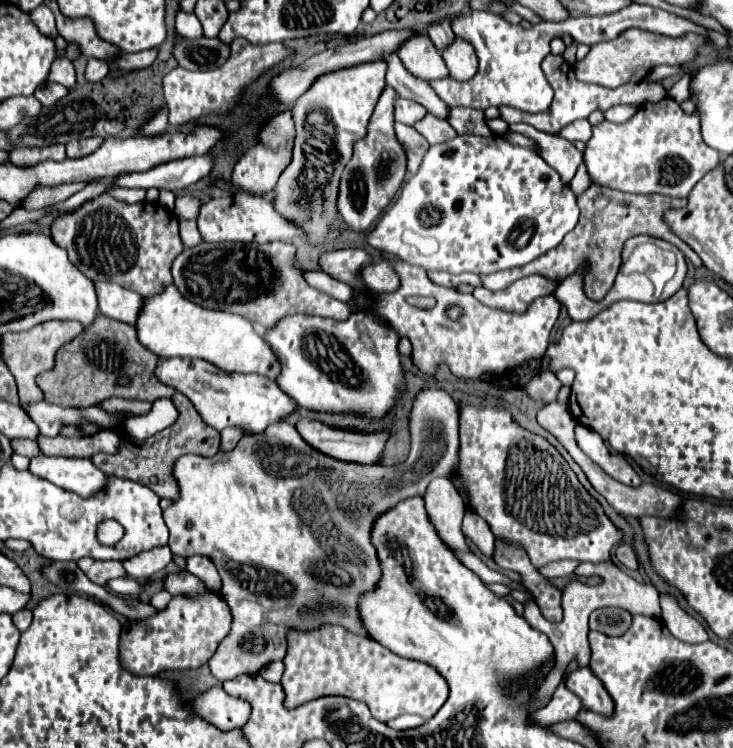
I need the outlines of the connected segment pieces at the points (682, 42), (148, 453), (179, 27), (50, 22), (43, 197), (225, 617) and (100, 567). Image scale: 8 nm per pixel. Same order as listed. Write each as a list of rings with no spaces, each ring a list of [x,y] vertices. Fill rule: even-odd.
[[[628,28],[618,38],[614,38],[612,42],[594,44],[590,48],[588,56],[582,62],[576,62],[574,64],[574,70],[576,70],[576,78],[580,82],[616,88],[616,86],[622,86],[622,84],[626,84],[630,80],[634,80],[634,82],[644,80],[654,66],[660,66],[660,64],[684,66],[684,64],[694,62],[696,56],[698,56],[698,50],[702,46],[706,46],[706,42],[708,42],[706,38],[696,36],[696,34],[670,38],[670,36],[656,34],[656,32],[648,32],[648,30]]]
[[[176,394],[172,398],[176,410],[180,412],[178,420],[168,426],[166,430],[162,430],[160,434],[154,434],[152,438],[146,438],[142,442],[122,436],[122,450],[118,454],[96,454],[92,456],[94,464],[112,476],[122,476],[126,480],[132,482],[140,482],[144,486],[148,486],[150,490],[154,490],[160,498],[170,498],[176,500],[176,496],[180,496],[176,478],[172,476],[172,464],[176,464],[176,460],[184,454],[200,454],[200,456],[216,456],[218,454],[218,444],[220,444],[220,432],[216,432],[216,428],[204,424],[204,420],[200,420],[200,414],[196,412],[194,404],[184,396],[184,394]]]
[[[178,12],[176,16],[176,32],[178,36],[182,38],[188,38],[188,40],[196,40],[202,36],[202,28],[200,28],[200,20],[194,16],[194,14],[188,14],[188,12]]]
[[[45,4],[38,6],[38,8],[30,12],[30,17],[34,20],[34,24],[40,28],[40,32],[44,32],[46,36],[56,38],[58,32],[56,32],[54,14]]]
[[[69,183],[53,187],[36,186],[24,199],[23,208],[26,210],[38,210],[47,208],[72,196],[82,190],[88,183]]]
[[[206,592],[204,596],[174,596],[156,616],[130,624],[120,640],[120,658],[126,670],[142,676],[156,676],[162,670],[200,668],[216,654],[216,648],[224,636],[228,636],[230,626],[232,614],[220,594]]]
[[[84,557],[77,564],[90,580],[94,580],[100,586],[106,586],[108,580],[112,580],[112,578],[126,576],[122,562],[118,562],[118,560],[95,560]]]

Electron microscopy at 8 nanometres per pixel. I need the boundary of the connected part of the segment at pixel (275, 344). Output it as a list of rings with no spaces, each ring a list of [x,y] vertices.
[[[294,314],[266,332],[282,374],[278,386],[302,408],[382,420],[400,400],[406,378],[398,356],[398,334],[372,314],[352,314],[346,322]]]

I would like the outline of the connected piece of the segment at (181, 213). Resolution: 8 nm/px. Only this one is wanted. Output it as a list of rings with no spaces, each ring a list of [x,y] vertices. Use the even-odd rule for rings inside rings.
[[[178,196],[176,198],[176,210],[174,210],[174,214],[180,220],[184,220],[184,218],[196,218],[198,210],[200,210],[200,202],[196,198],[190,198],[190,196]]]

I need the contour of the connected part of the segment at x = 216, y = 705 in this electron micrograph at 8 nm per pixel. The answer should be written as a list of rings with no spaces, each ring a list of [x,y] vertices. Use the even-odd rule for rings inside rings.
[[[214,686],[208,692],[192,700],[192,708],[204,720],[212,722],[220,730],[232,730],[244,726],[250,716],[250,704],[246,700],[228,696],[222,686]]]

